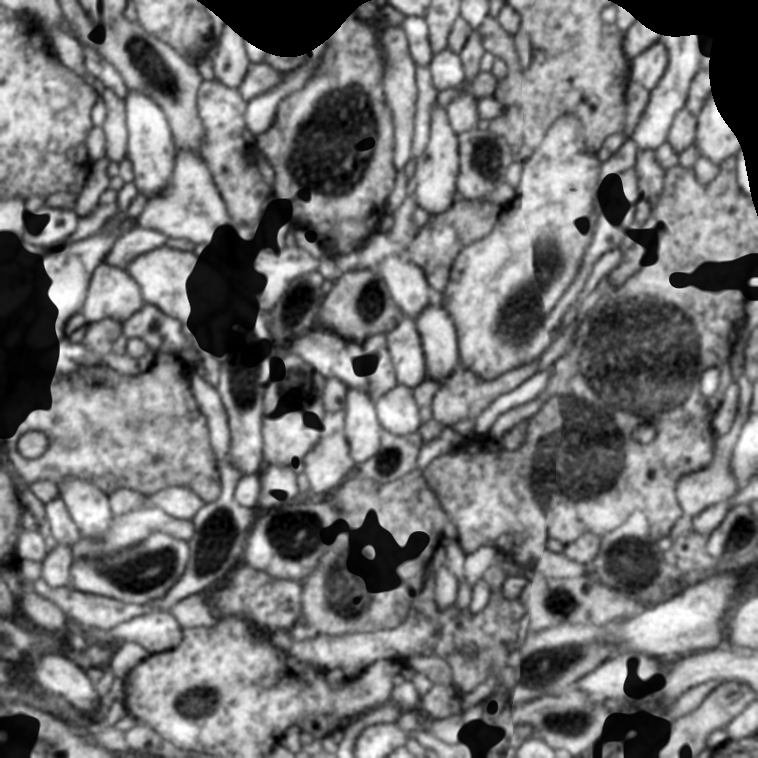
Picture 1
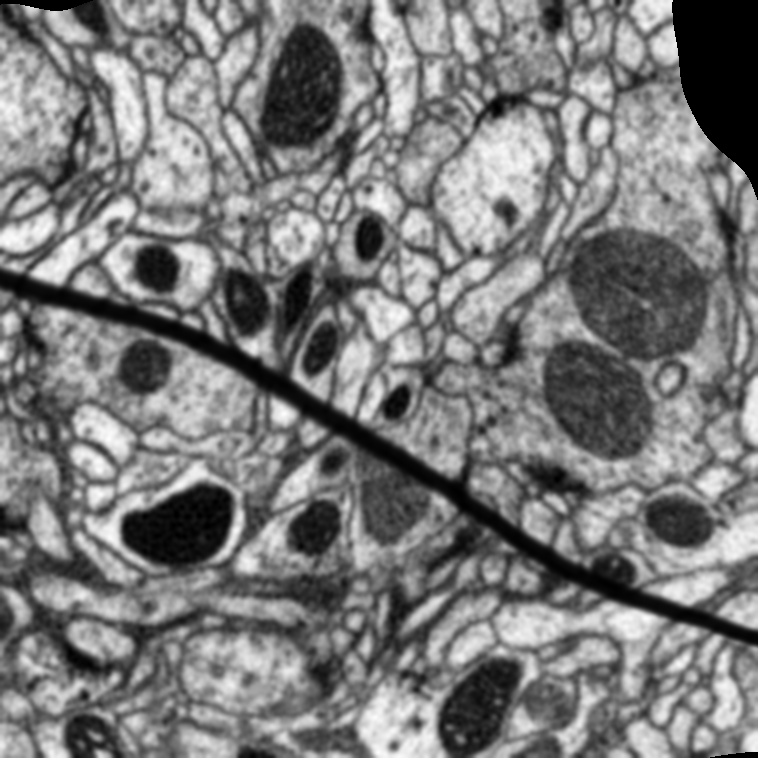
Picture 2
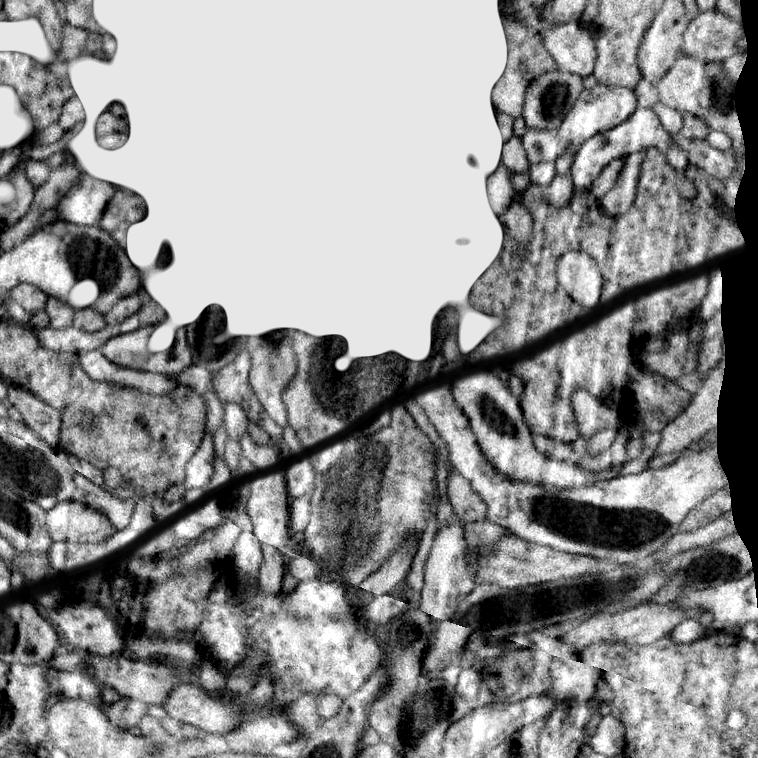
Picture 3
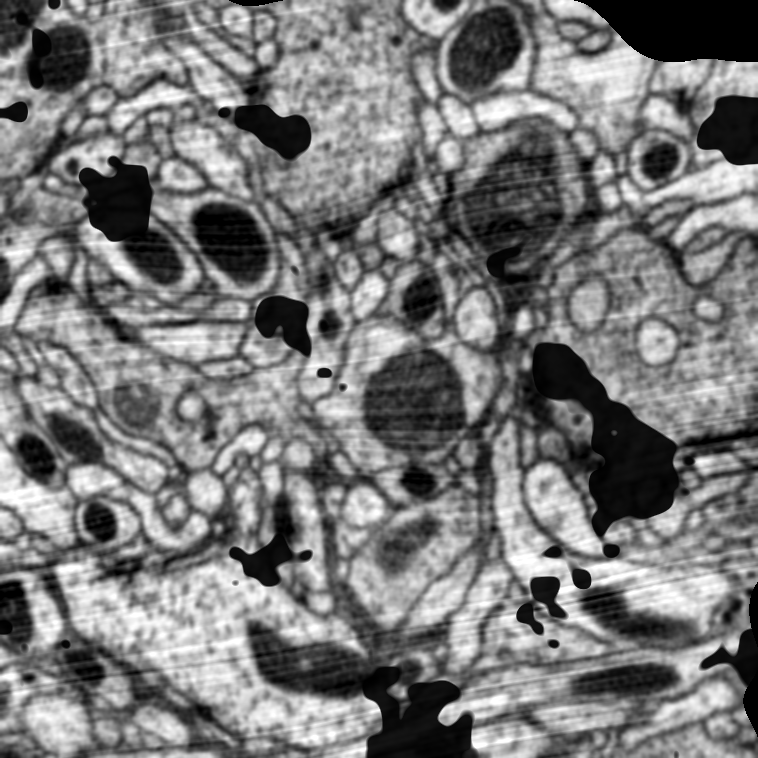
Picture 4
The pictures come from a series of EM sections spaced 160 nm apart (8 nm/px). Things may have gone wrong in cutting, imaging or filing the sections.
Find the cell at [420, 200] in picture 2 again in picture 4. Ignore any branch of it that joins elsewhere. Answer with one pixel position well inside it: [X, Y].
[521, 187]

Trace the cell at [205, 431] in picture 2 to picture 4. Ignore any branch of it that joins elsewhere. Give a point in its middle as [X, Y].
[138, 387]

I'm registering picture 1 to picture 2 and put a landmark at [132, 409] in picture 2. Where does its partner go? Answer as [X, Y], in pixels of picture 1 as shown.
[97, 454]

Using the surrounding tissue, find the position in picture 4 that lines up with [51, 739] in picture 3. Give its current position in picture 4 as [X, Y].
[45, 743]

